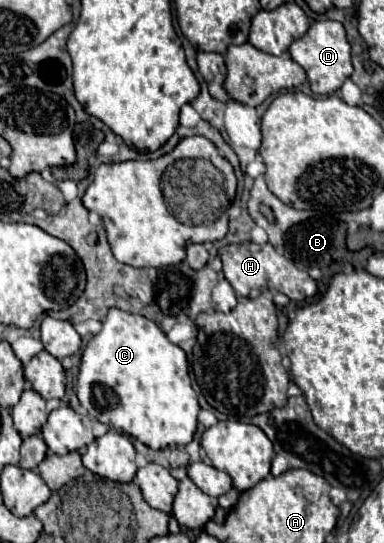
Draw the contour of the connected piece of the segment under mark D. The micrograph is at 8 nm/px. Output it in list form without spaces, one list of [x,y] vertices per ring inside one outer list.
[[[320,20],[320,22],[314,22],[308,32],[298,38],[296,42],[292,42],[290,46],[290,56],[292,60],[296,60],[308,74],[308,82],[310,82],[310,88],[314,94],[332,94],[336,92],[346,78],[350,78],[352,74],[352,50],[350,50],[350,44],[346,40],[346,30],[340,22],[334,22],[334,20]]]

